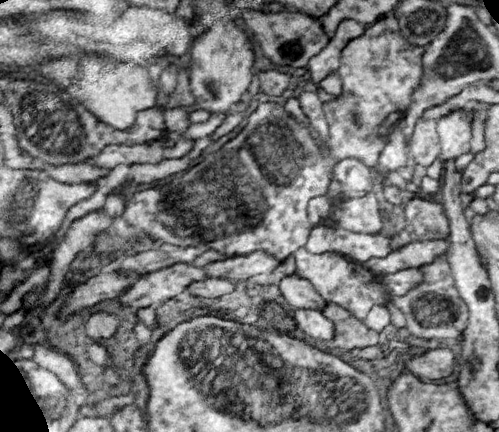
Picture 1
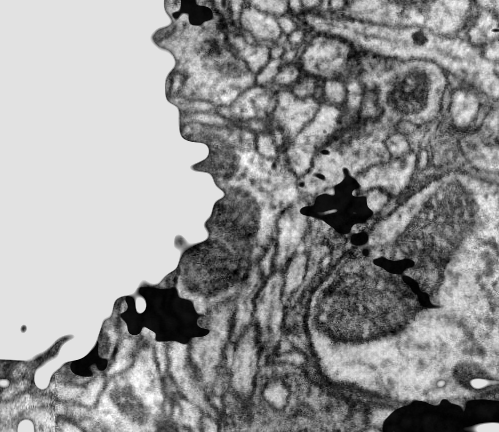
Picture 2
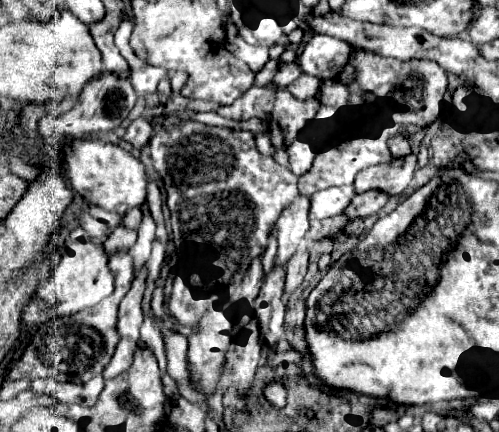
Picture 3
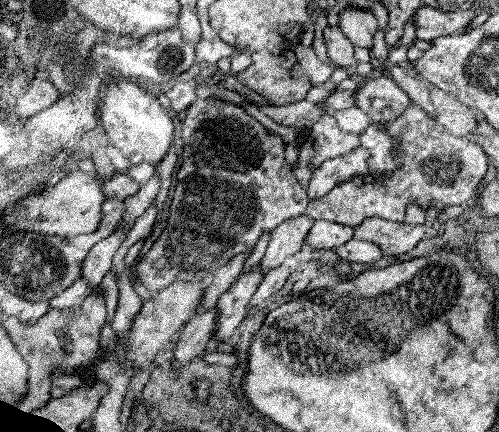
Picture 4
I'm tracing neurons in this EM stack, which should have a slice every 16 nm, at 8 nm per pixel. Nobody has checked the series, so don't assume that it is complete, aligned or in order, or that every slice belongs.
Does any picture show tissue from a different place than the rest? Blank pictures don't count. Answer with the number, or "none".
none

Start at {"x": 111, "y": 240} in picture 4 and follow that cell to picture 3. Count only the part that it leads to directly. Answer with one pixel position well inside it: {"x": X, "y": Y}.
{"x": 130, "y": 317}

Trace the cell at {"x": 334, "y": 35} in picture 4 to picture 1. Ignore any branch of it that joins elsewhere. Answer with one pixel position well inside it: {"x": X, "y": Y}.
{"x": 424, "y": 149}

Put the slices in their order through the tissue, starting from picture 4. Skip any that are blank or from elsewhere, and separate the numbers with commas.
4, 3, 2, 1

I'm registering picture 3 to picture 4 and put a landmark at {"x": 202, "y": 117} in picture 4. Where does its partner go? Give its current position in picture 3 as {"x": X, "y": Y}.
{"x": 166, "y": 145}

